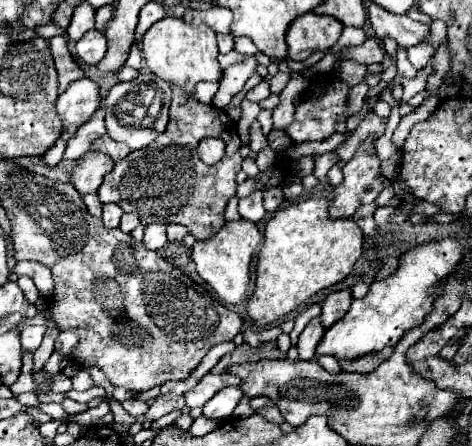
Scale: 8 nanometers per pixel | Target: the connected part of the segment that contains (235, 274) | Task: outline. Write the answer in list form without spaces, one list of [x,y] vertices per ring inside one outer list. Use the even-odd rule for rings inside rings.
[[[248,220],[226,222],[216,236],[212,236],[206,242],[194,244],[192,260],[196,264],[196,272],[200,274],[200,278],[214,288],[220,300],[224,300],[226,304],[240,304],[250,286],[252,256],[260,250],[260,246],[262,246],[262,234],[258,232],[254,222]]]

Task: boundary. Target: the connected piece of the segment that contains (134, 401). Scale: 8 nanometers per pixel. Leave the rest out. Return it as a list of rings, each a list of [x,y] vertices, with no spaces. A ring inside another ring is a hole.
[[[130,398],[130,400],[124,400],[124,410],[136,418],[136,416],[142,416],[148,410],[148,404],[140,398]]]

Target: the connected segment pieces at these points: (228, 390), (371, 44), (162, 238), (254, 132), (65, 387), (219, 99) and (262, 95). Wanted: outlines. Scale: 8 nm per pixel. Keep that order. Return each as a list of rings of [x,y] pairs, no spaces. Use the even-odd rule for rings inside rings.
[[[226,386],[226,388],[222,388],[204,406],[204,416],[206,418],[214,418],[214,420],[226,420],[226,418],[230,418],[242,396],[244,394],[242,394],[240,386]]]
[[[366,38],[366,42],[362,46],[356,46],[356,48],[346,48],[350,58],[356,60],[356,62],[362,62],[362,64],[376,64],[376,62],[382,62],[384,58],[384,50],[382,46],[378,44],[376,38]]]
[[[150,224],[150,226],[146,226],[142,244],[148,250],[160,250],[166,244],[166,226],[164,224]]]
[[[254,122],[252,128],[250,128],[250,150],[252,150],[252,152],[260,152],[260,150],[264,150],[266,146],[268,146],[268,140],[262,136],[260,124]]]
[[[56,374],[54,380],[52,380],[52,390],[54,390],[54,392],[62,392],[62,394],[66,394],[68,390],[72,390],[70,378],[66,378],[64,374]]]
[[[246,56],[242,62],[232,64],[230,68],[226,68],[224,70],[224,76],[220,80],[220,88],[218,88],[212,104],[216,108],[226,108],[230,104],[232,96],[236,92],[240,92],[244,88],[246,80],[256,72],[256,66],[258,66],[256,58],[254,56]]]
[[[262,80],[258,86],[254,86],[248,94],[246,94],[246,98],[250,100],[250,102],[262,102],[262,100],[266,100],[270,96],[270,90],[268,90],[268,82],[266,80]]]

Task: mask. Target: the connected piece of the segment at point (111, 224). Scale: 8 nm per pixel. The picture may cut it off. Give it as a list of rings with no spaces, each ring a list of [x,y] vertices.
[[[104,204],[102,206],[102,222],[106,228],[116,228],[120,222],[122,210],[116,204]]]

